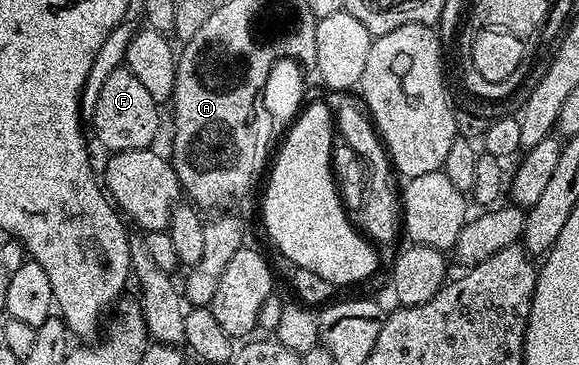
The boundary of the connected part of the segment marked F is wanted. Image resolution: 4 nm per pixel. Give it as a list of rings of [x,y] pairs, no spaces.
[[[121,66],[105,80],[101,94],[97,97],[97,109],[89,120],[95,126],[95,135],[107,153],[116,151],[146,151],[152,146],[155,134],[159,131],[160,104],[153,101],[149,89],[133,77],[126,66]]]

